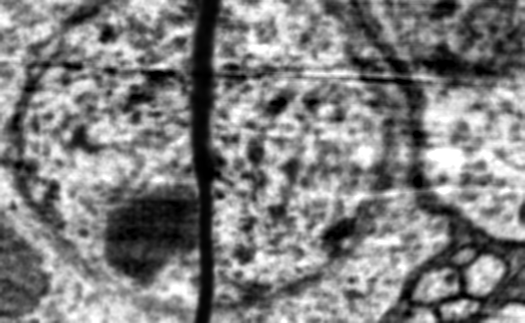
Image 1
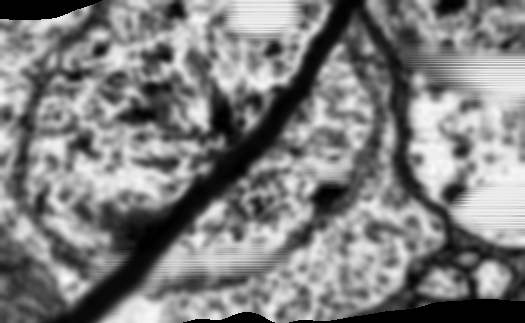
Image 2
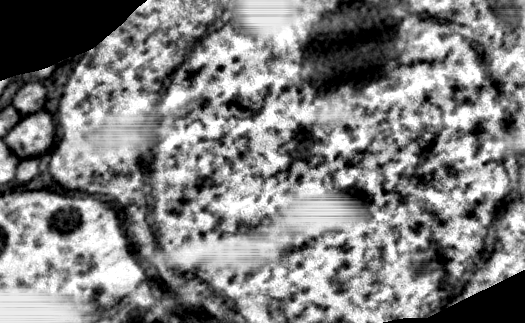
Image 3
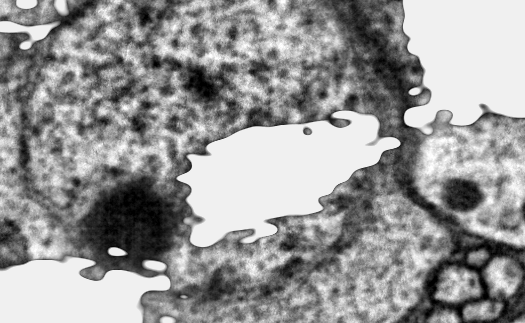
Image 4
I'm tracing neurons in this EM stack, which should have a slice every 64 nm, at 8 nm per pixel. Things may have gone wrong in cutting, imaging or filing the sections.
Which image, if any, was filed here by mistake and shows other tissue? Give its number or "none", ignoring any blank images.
none

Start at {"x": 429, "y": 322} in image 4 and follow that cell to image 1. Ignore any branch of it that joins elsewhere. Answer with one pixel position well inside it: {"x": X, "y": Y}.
{"x": 420, "y": 320}

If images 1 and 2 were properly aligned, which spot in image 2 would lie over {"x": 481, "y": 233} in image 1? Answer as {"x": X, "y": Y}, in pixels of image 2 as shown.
{"x": 480, "y": 240}

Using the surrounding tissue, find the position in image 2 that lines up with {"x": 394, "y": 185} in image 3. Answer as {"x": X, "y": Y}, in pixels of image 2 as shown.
{"x": 181, "y": 107}

